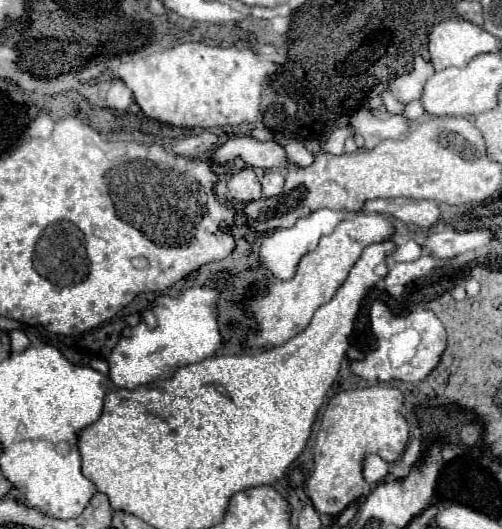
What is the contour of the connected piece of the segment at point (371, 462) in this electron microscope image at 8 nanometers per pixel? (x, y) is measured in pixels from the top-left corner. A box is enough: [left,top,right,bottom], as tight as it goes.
[362,454,388,484]

